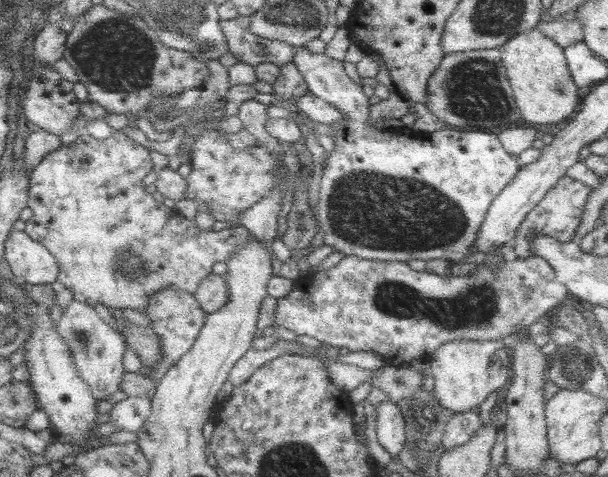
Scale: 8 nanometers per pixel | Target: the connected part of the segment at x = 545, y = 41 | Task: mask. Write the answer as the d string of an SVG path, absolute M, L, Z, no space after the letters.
M535 28L513 36L499 47L501 64L520 118L527 125L561 124L569 120L579 106L577 87L570 77L563 49Z

